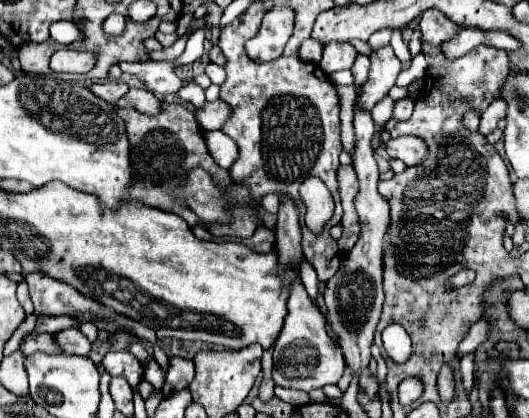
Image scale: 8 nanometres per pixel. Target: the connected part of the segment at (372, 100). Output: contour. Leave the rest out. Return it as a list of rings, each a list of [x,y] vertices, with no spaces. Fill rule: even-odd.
[[[384,46],[380,50],[374,50],[370,54],[372,66],[370,66],[370,76],[368,82],[362,86],[362,92],[358,94],[356,108],[364,112],[372,112],[372,108],[388,96],[390,88],[396,82],[396,76],[402,70],[400,60],[396,58],[394,50],[390,46]]]

